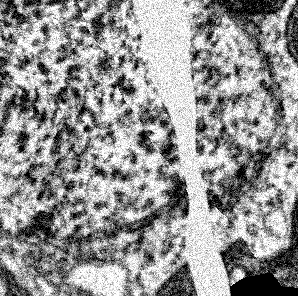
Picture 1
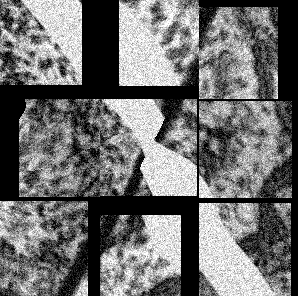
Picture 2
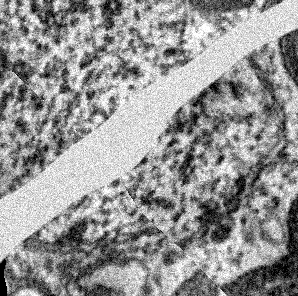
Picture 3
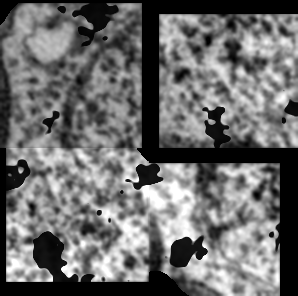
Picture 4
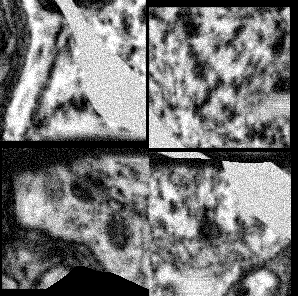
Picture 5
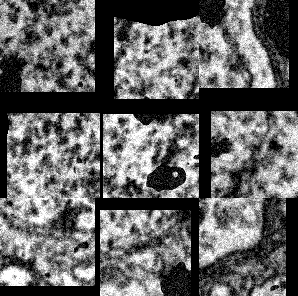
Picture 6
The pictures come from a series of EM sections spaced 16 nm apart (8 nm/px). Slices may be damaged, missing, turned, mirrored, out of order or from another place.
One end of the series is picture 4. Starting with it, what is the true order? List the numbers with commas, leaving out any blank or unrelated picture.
4, 2, 1, 3, 6, 5

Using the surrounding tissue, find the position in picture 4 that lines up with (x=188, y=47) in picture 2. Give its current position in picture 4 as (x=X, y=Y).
(x=246, y=30)

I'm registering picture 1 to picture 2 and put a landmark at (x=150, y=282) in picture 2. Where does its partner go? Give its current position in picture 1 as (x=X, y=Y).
(x=223, y=243)

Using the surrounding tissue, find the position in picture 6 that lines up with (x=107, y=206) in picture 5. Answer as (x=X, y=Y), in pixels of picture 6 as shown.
(x=175, y=241)

